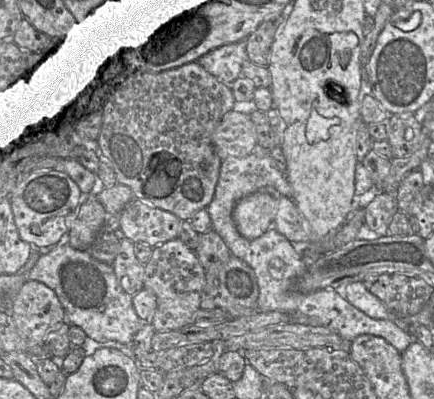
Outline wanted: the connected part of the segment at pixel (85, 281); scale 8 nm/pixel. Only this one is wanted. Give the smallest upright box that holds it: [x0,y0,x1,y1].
[26,240,148,345]

